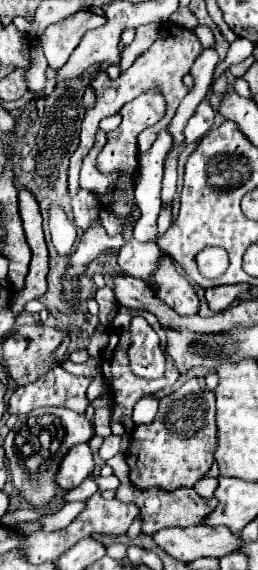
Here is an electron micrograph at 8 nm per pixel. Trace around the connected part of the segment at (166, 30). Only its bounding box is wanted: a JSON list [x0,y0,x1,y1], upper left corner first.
[69,22,203,196]

